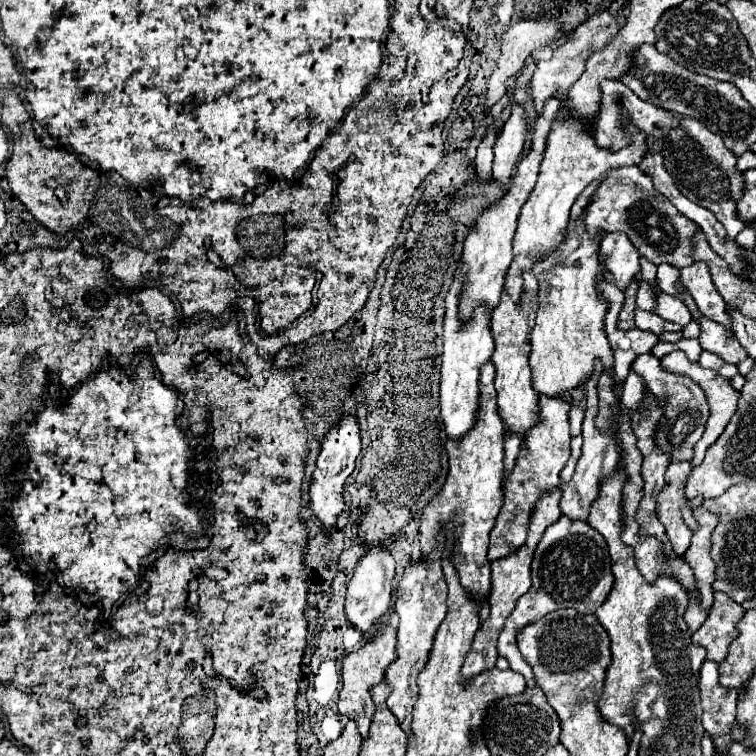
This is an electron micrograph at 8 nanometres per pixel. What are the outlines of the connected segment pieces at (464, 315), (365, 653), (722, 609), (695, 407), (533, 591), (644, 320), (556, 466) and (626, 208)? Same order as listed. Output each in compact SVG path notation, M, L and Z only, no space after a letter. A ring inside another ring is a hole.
M550 98L546 100L544 112L542 116L536 120L534 130L532 130L532 148L530 152L518 162L516 172L512 176L512 186L504 192L504 196L490 204L474 222L474 228L468 230L468 236L464 240L464 252L462 252L462 260L468 266L468 274L466 274L466 288L462 292L462 300L460 300L460 320L466 322L468 318L472 318L472 310L480 304L484 304L488 310L494 310L500 302L500 294L504 288L504 278L506 278L506 270L512 264L512 238L516 232L516 222L520 216L520 208L524 206L524 202L528 200L528 194L534 190L536 184L536 176L538 176L538 168L540 162L544 158L544 150L546 150L546 138L550 132L550 124L556 118L556 112L560 108L562 100L560 98Z
M382 626L368 644L350 652L344 658L344 664L342 664L344 686L340 690L338 710L340 710L340 714L346 714L348 718L352 718L358 724L358 730L360 730L362 738L368 736L368 728L370 728L372 714L374 714L374 702L372 702L372 696L370 696L370 688L384 678L384 670L396 660L396 642L398 642L396 640L396 630L392 626Z
M714 592L714 604L708 612L708 618L700 626L700 630L692 634L692 642L708 650L708 660L716 664L724 662L728 646L738 638L736 624L742 616L744 610L738 602L732 602L732 598L724 592Z
M652 354L638 356L632 364L632 370L636 370L644 378L644 384L648 386L648 390L654 396L664 396L668 402L664 416L662 416L658 430L656 430L658 448L662 452L670 454L672 462L690 460L694 454L694 444L700 440L700 436L704 432L704 424L706 424L708 414L710 414L710 408L708 408L708 402L702 394L702 388L696 382L692 382L692 378L688 378L688 376L664 372L660 366L660 358L656 358Z
M560 518L556 524L546 528L534 552L532 586L518 600L516 610L508 616L498 640L498 654L508 658L510 666L514 668L514 658L518 658L518 630L560 608L576 608L582 614L594 614L596 608L606 600L608 590L612 590L612 584L614 576L610 570L610 554L604 538L588 522L570 522L570 518Z
M636 308L636 310L634 310L634 316L636 316L636 326L640 326L642 330L650 330L650 332L654 332L654 334L680 332L680 330L682 330L680 324L666 322L664 318L660 318L658 314L652 314L652 312L648 312L648 310Z
M544 394L540 396L540 422L532 426L532 430L528 430L528 434L524 436L524 444L516 458L516 464L504 482L504 506L496 518L496 526L490 532L490 560L504 558L524 544L528 520L536 500L544 492L560 486L560 472L570 458L570 408L572 402L560 402L560 398L544 398Z
M622 166L606 176L586 210L584 222L592 234L596 234L598 230L628 234L640 256L646 256L656 266L668 262L676 268L686 268L694 262L692 234L696 234L698 226L692 220L684 218L668 202L668 198L664 198L654 188L652 178L648 178L648 174L644 174L638 166Z

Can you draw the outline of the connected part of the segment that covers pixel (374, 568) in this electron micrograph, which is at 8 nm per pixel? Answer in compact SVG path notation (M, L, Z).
M376 546L372 550L368 550L352 578L348 580L348 590L346 590L346 616L348 620L360 630L360 632L368 632L372 628L372 624L376 624L382 614L388 612L390 608L390 598L392 598L392 580L394 580L394 558L390 552L386 552L384 548Z

